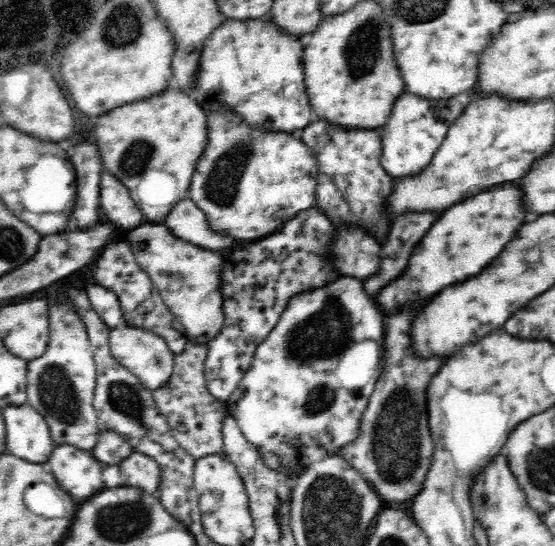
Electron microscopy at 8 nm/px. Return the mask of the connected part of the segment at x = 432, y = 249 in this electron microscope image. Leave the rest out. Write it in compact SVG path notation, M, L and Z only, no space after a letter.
M515 183L489 187L487 191L453 205L420 239L405 275L393 279L374 295L376 305L387 309L385 312L394 312L410 302L431 299L433 293L439 293L447 285L479 275L513 239L515 231L525 223L525 215L523 191Z

